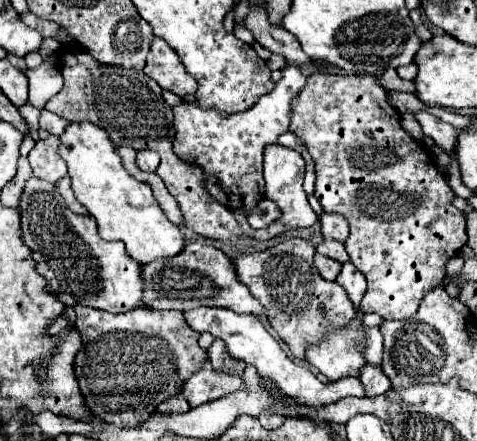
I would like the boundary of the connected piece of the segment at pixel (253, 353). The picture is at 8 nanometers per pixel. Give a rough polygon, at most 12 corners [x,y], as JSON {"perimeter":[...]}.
{"perimeter":[[200,307],[198,333],[226,343],[262,379],[306,407],[364,397],[356,377],[320,383],[286,357],[258,317]]}

